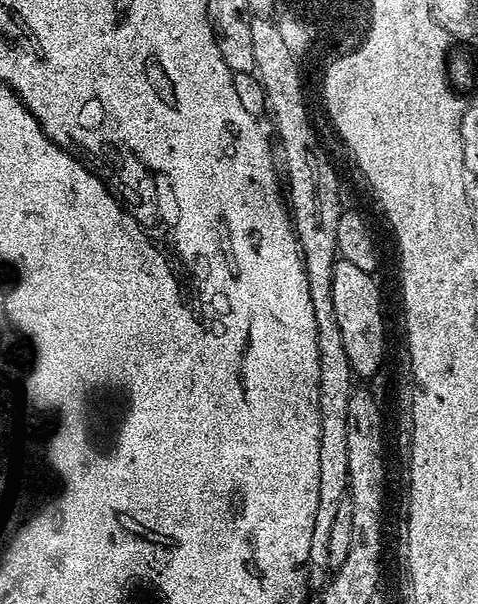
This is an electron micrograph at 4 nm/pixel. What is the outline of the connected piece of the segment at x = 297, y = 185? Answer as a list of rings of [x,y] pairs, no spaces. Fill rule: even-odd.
[[[258,16],[251,21],[250,27],[252,28],[252,53],[256,59],[254,73],[257,74],[260,84],[266,93],[266,108],[271,115],[274,113],[274,124],[278,128],[278,138],[282,141],[283,152],[286,153],[286,174],[284,170],[284,178],[285,181],[286,178],[290,181],[290,194],[288,190],[288,213],[292,219],[294,237],[298,239],[298,251],[302,253],[304,272],[308,276],[308,296],[312,300],[312,316],[316,316],[316,352],[320,356],[320,384],[318,385],[318,407],[320,408],[320,496],[316,496],[316,516],[314,517],[314,523],[312,524],[312,548],[310,549],[308,582],[311,587],[318,586],[317,588],[322,588],[325,587],[328,581],[328,575],[332,570],[330,557],[328,556],[328,539],[332,533],[332,523],[336,521],[336,512],[340,508],[340,500],[344,500],[348,497],[348,491],[350,489],[350,477],[348,476],[348,400],[352,396],[354,389],[356,389],[356,375],[354,369],[348,364],[348,352],[344,352],[344,335],[340,332],[340,324],[336,320],[336,307],[332,304],[332,268],[334,267],[334,263],[337,262],[340,257],[338,245],[336,244],[336,224],[342,215],[344,203],[342,203],[341,196],[338,195],[338,174],[334,171],[333,164],[326,159],[325,152],[318,147],[318,138],[314,135],[314,126],[310,123],[309,112],[306,111],[305,92],[307,91],[304,89],[304,85],[299,81],[295,64],[291,59],[291,52],[287,49],[287,45],[284,44],[283,37],[280,36],[280,31],[277,28],[276,23],[274,23],[274,21],[269,17]]]

